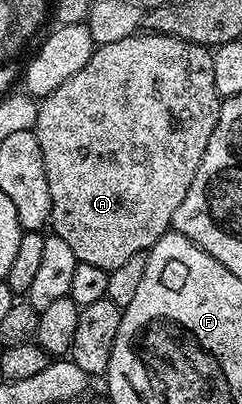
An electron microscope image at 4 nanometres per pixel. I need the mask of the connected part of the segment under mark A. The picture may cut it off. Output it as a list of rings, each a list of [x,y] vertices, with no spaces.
[[[136,33],[125,37],[125,41],[98,44],[95,52],[91,54],[91,60],[85,65],[85,69],[73,73],[73,77],[69,77],[69,81],[65,81],[65,85],[57,85],[57,89],[53,89],[53,93],[44,95],[38,100],[39,112],[37,113],[37,121],[35,122],[33,130],[37,141],[41,141],[41,157],[45,161],[45,177],[49,181],[49,197],[51,198],[51,222],[49,227],[54,235],[61,237],[61,241],[66,241],[66,243],[69,244],[69,249],[73,249],[73,257],[77,257],[80,263],[97,265],[101,269],[112,271],[113,269],[117,269],[117,265],[124,263],[125,257],[133,257],[133,253],[150,251],[154,243],[156,243],[166,231],[172,230],[171,222],[173,221],[173,213],[177,213],[177,205],[181,205],[181,201],[185,201],[185,193],[189,193],[189,185],[193,185],[193,177],[201,165],[201,157],[205,157],[205,145],[209,145],[209,137],[213,137],[213,129],[217,125],[221,97],[217,93],[217,85],[213,85],[213,61],[211,57],[212,52],[208,50],[208,48],[197,45],[196,43],[190,43],[184,39],[178,39],[172,35]]]

